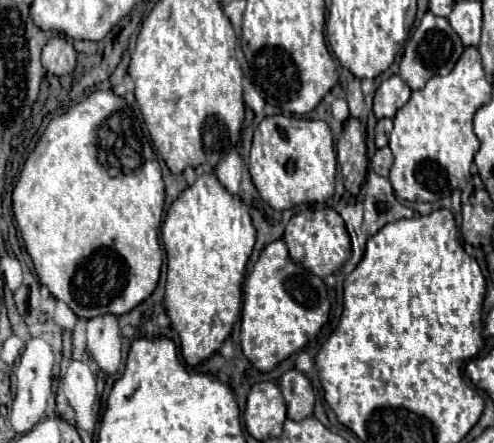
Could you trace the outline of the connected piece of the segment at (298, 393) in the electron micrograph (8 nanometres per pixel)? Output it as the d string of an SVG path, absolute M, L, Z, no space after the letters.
M291 369L279 379L279 387L283 391L285 403L287 403L287 417L293 421L301 421L309 415L313 415L315 395L309 379L297 371Z

